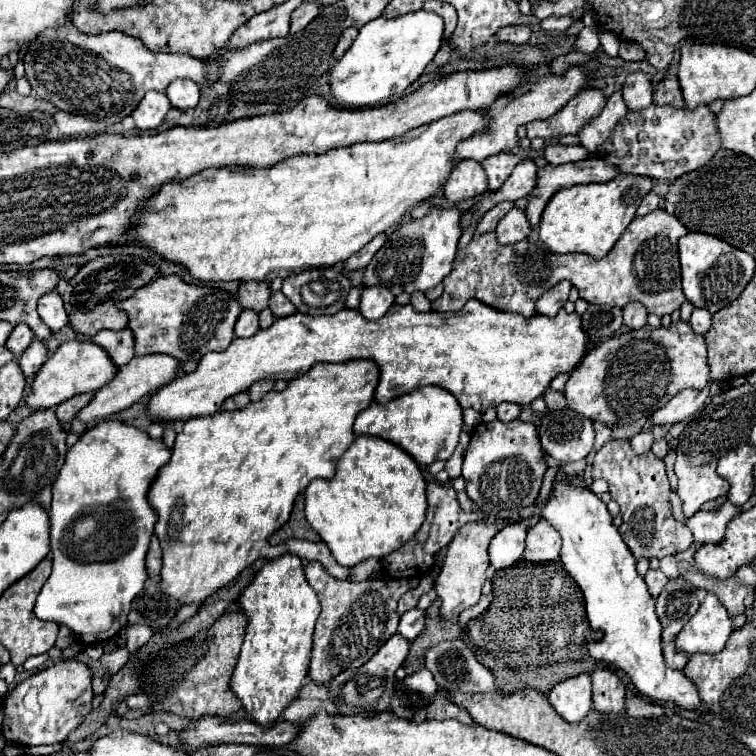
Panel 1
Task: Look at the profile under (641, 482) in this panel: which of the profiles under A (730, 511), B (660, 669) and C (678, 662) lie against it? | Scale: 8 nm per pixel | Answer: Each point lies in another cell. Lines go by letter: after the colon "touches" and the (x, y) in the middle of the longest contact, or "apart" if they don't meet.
A: touches (691, 532)
B: touches (627, 545)
C: apart

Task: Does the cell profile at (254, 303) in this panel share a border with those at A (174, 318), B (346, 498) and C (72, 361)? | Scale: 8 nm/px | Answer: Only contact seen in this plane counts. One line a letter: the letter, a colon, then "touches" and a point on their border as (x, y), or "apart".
A: touches (237, 302)
B: apart
C: apart

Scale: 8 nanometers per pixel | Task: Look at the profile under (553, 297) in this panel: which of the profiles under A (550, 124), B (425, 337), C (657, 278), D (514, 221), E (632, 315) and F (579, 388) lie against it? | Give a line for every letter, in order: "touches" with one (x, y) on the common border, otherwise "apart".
A: apart
B: touches (549, 315)
C: touches (549, 289)
D: apart
E: apart
F: apart

